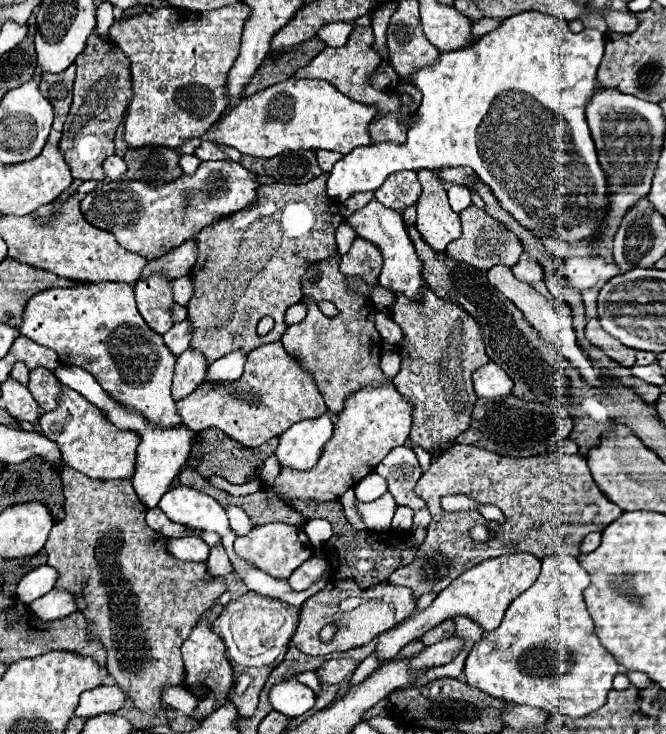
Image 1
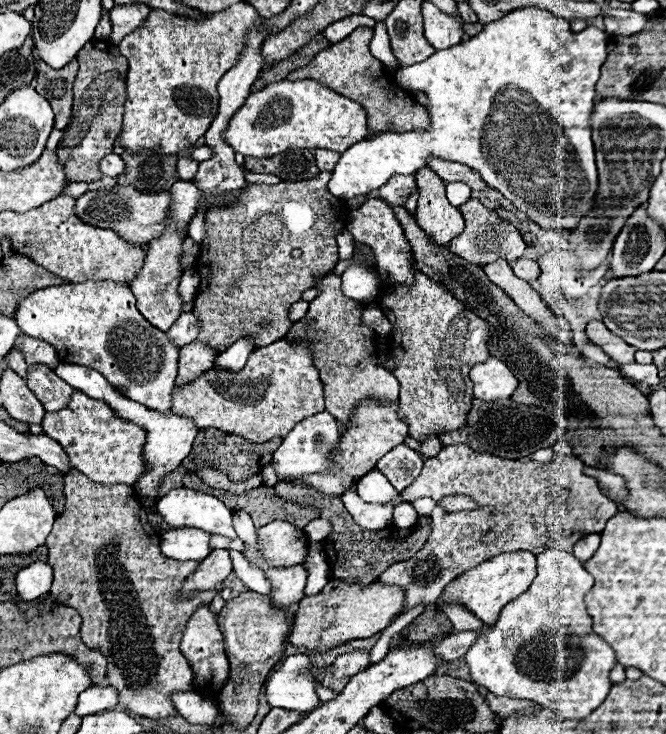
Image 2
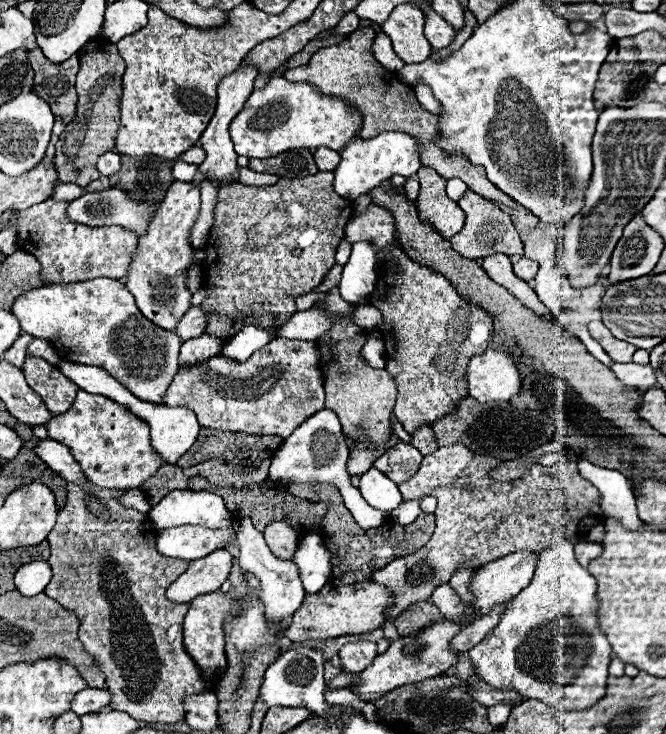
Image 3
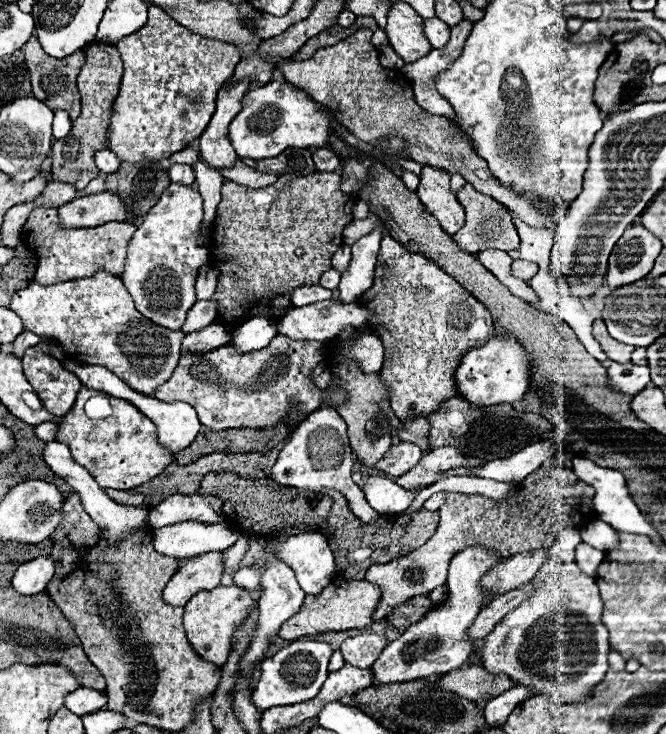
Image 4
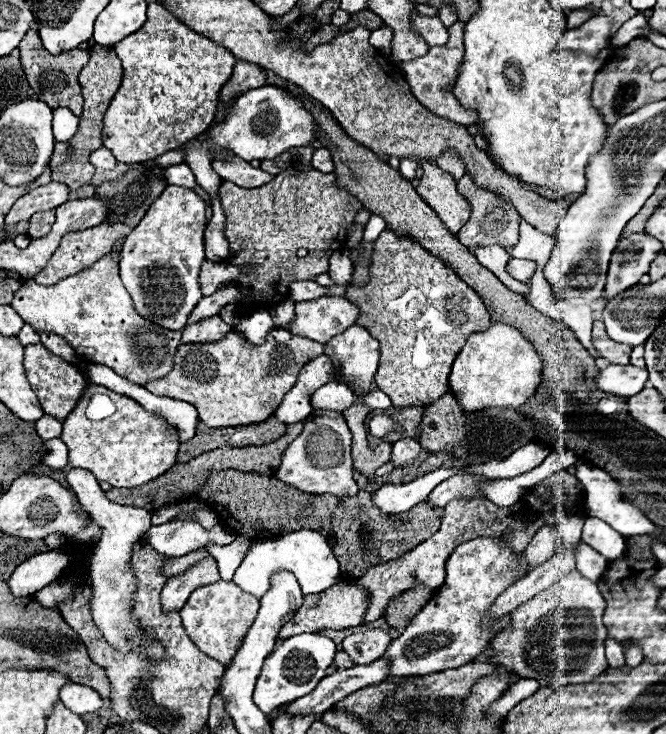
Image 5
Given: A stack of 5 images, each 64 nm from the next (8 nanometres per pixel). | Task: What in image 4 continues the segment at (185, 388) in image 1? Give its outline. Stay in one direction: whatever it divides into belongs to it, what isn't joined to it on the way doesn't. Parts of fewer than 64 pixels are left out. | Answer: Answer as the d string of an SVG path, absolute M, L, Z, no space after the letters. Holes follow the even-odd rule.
M210 324L200 332L192 332L184 336L182 342L182 352L192 352L192 354L204 354L208 350L216 350L224 344L230 342L230 332L224 326Z

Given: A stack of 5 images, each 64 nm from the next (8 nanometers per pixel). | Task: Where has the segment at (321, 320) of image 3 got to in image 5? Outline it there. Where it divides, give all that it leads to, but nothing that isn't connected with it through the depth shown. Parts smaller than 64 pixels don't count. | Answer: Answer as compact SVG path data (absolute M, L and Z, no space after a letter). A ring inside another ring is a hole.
M324 296L314 302L298 302L288 332L326 344L336 334L354 326L358 316L360 310L350 300Z

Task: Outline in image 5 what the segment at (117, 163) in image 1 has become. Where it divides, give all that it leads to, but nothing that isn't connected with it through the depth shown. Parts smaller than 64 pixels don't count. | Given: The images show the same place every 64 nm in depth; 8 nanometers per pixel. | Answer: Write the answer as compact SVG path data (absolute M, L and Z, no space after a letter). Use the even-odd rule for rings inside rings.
M98 148L96 152L92 152L90 162L102 170L114 170L114 166L116 166L116 158L112 156L112 152L108 148Z

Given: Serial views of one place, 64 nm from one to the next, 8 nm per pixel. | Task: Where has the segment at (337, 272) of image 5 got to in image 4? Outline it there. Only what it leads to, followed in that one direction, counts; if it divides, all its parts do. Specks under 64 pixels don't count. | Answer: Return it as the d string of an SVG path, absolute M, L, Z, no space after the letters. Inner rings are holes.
M342 244L336 252L334 252L334 258L332 258L332 268L336 268L338 272L344 272L350 264L350 248L346 244Z

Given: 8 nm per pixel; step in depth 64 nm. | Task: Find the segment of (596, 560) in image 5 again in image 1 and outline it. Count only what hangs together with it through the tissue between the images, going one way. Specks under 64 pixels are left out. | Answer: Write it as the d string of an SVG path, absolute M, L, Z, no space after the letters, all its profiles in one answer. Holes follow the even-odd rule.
M592 532L592 534L588 534L588 538L582 542L582 546L580 546L580 550L582 550L582 554L590 554L592 550L596 550L598 546L600 546L600 542L602 542L602 532Z

